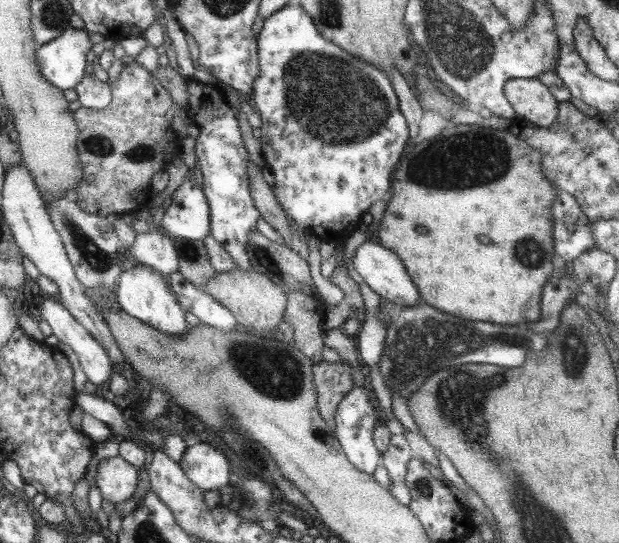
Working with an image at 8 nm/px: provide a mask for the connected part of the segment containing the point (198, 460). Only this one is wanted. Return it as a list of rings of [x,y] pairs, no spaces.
[[[193,441],[179,464],[205,492],[219,490],[229,484],[230,461],[222,451],[208,443]]]

